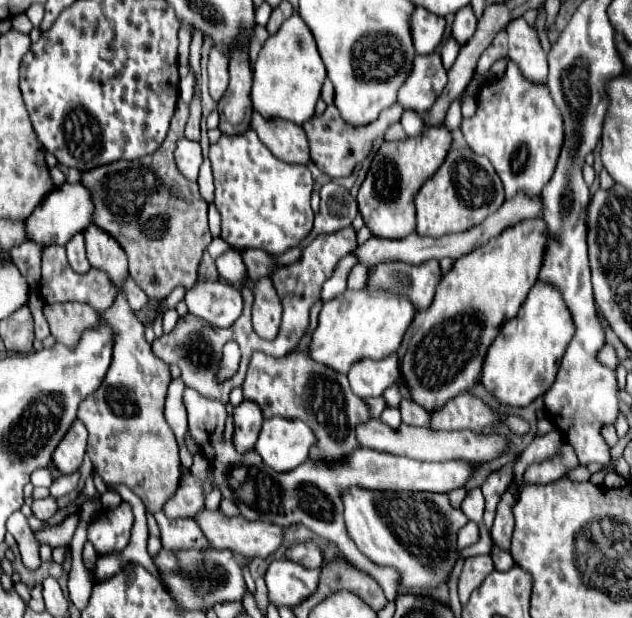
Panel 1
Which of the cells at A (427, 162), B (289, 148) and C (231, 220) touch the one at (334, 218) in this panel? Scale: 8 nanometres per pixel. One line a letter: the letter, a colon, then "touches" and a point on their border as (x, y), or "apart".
A: touches (357, 205)
B: apart
C: touches (313, 222)

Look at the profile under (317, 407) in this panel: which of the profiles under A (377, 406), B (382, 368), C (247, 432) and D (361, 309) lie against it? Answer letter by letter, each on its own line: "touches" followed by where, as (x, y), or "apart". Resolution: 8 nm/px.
A: touches (367, 408)
B: touches (351, 388)
C: touches (257, 404)
D: touches (325, 363)

